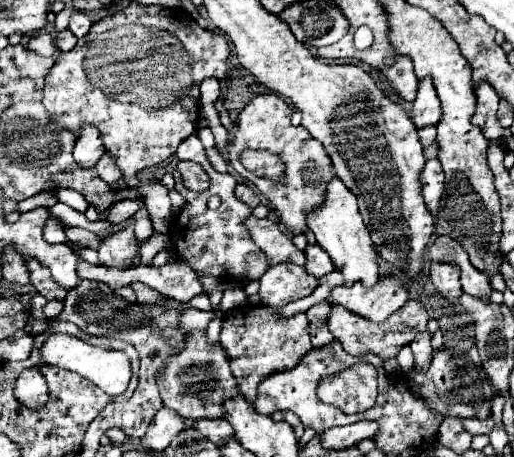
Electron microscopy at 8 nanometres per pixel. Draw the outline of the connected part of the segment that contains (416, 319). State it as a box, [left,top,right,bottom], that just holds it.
[328,301,428,359]

